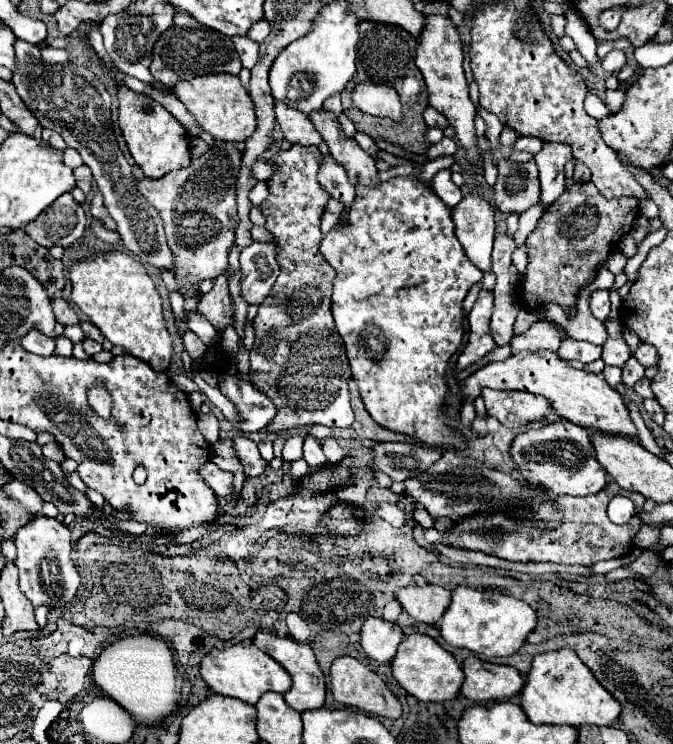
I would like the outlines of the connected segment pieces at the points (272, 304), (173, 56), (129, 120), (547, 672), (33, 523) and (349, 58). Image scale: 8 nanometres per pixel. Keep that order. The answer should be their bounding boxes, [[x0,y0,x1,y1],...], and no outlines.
[[250,146,354,432],[150,12,242,84],[118,86,190,178],[520,648,620,726],[14,516,80,608],[270,2,358,114]]

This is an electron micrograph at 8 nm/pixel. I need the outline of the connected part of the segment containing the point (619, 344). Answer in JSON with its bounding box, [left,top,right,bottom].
[602,318,630,368]

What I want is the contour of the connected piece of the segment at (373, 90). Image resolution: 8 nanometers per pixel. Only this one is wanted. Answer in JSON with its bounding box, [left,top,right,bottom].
[352,82,402,120]

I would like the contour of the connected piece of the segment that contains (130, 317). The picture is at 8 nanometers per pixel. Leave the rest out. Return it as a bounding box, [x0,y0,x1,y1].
[70,252,172,374]

